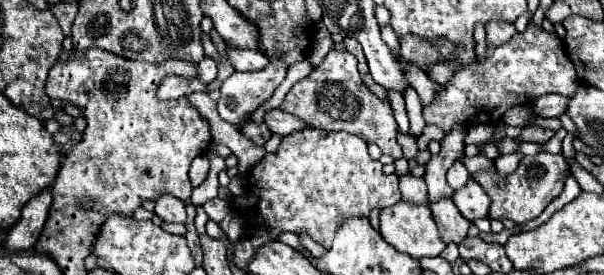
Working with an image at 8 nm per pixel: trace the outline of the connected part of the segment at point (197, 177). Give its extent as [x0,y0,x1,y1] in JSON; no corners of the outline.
[189,155,209,185]

